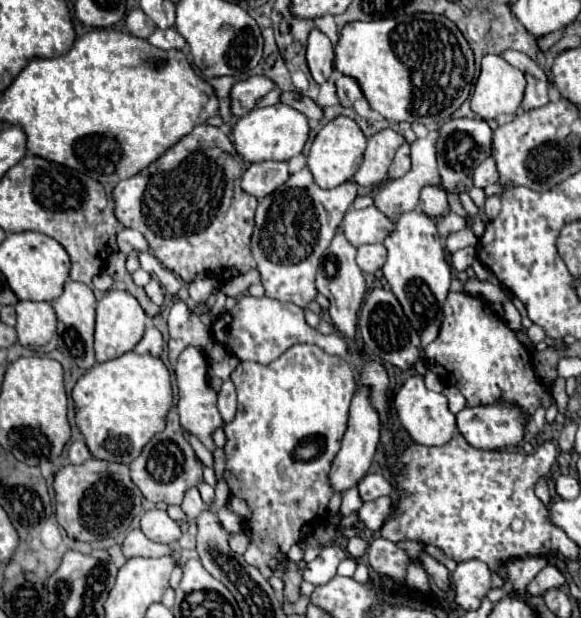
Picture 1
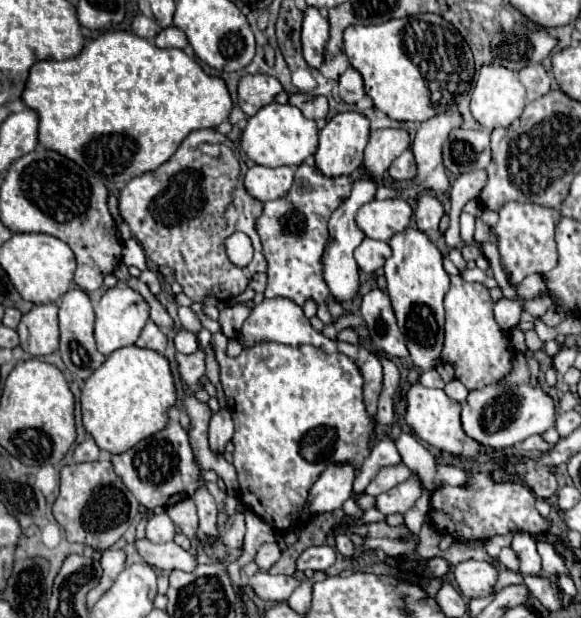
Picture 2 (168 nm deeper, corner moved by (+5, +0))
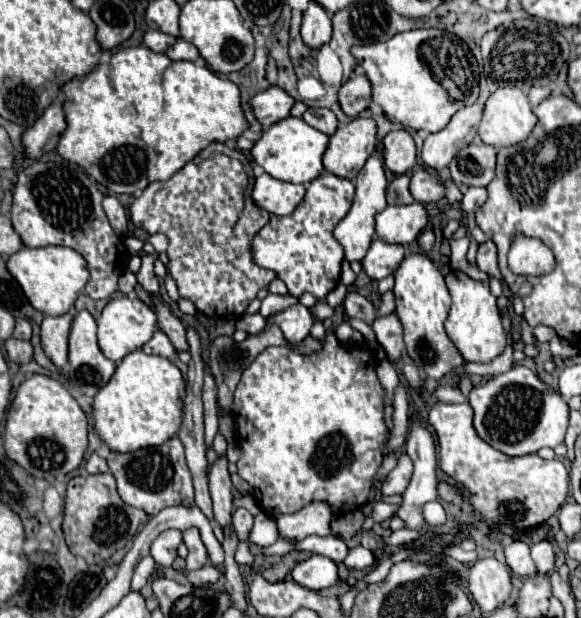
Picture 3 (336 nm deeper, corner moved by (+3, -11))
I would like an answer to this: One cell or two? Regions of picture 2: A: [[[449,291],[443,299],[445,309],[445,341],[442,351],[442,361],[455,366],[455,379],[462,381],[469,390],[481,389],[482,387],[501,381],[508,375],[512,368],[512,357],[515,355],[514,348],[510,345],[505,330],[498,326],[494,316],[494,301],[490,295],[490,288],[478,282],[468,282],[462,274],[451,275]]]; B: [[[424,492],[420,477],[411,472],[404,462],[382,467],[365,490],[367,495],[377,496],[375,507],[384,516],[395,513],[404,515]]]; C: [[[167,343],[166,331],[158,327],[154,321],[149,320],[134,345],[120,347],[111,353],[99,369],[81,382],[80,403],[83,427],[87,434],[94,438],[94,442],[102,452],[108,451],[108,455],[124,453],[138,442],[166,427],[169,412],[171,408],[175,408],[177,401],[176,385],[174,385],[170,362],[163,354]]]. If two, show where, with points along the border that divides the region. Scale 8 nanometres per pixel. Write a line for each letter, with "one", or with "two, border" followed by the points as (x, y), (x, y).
A: one
B: two, border (411, 472), (404, 480), (376, 495)
C: two, border (135, 344), (145, 348), (152, 348), (162, 354)

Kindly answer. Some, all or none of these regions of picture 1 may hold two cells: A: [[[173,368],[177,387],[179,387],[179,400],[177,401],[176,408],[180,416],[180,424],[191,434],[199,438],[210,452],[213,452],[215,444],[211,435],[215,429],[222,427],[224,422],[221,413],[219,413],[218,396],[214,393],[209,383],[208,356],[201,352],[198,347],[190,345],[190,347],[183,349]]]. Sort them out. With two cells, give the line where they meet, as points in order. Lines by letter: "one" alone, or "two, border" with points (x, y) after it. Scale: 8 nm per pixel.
A: one

